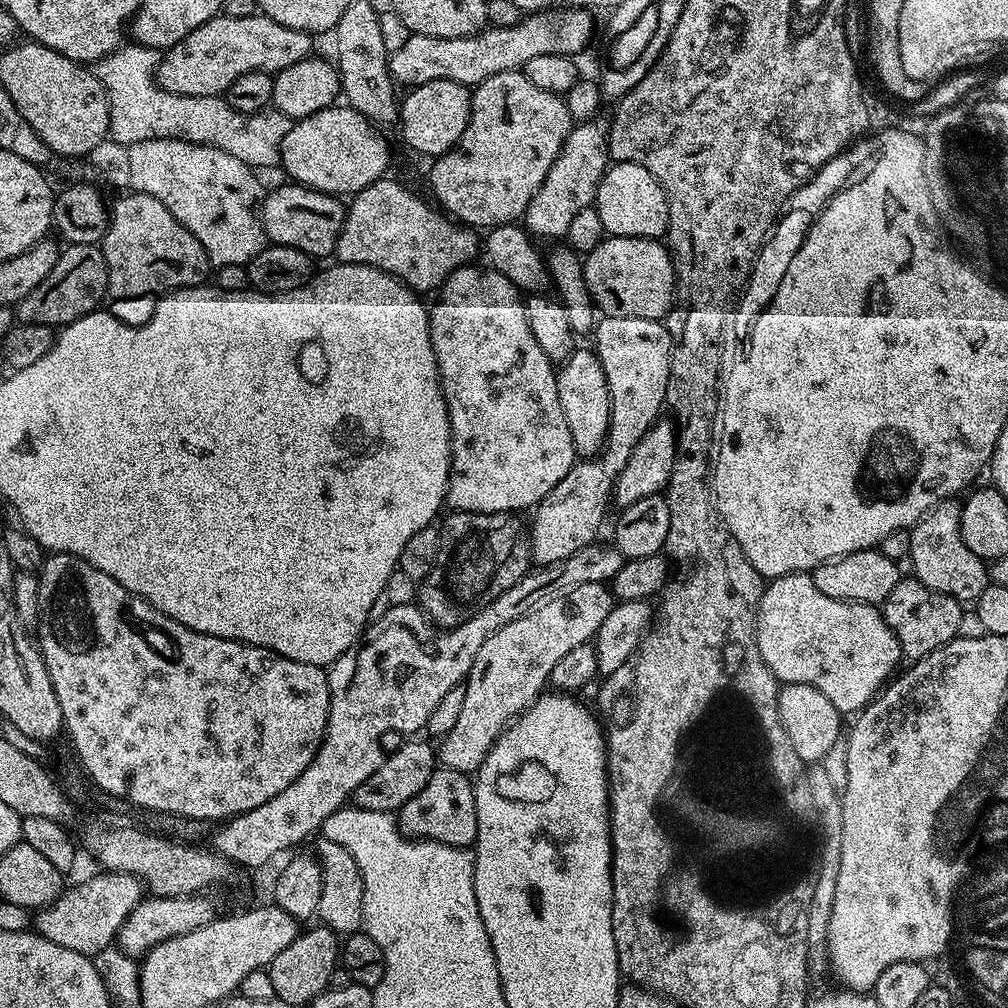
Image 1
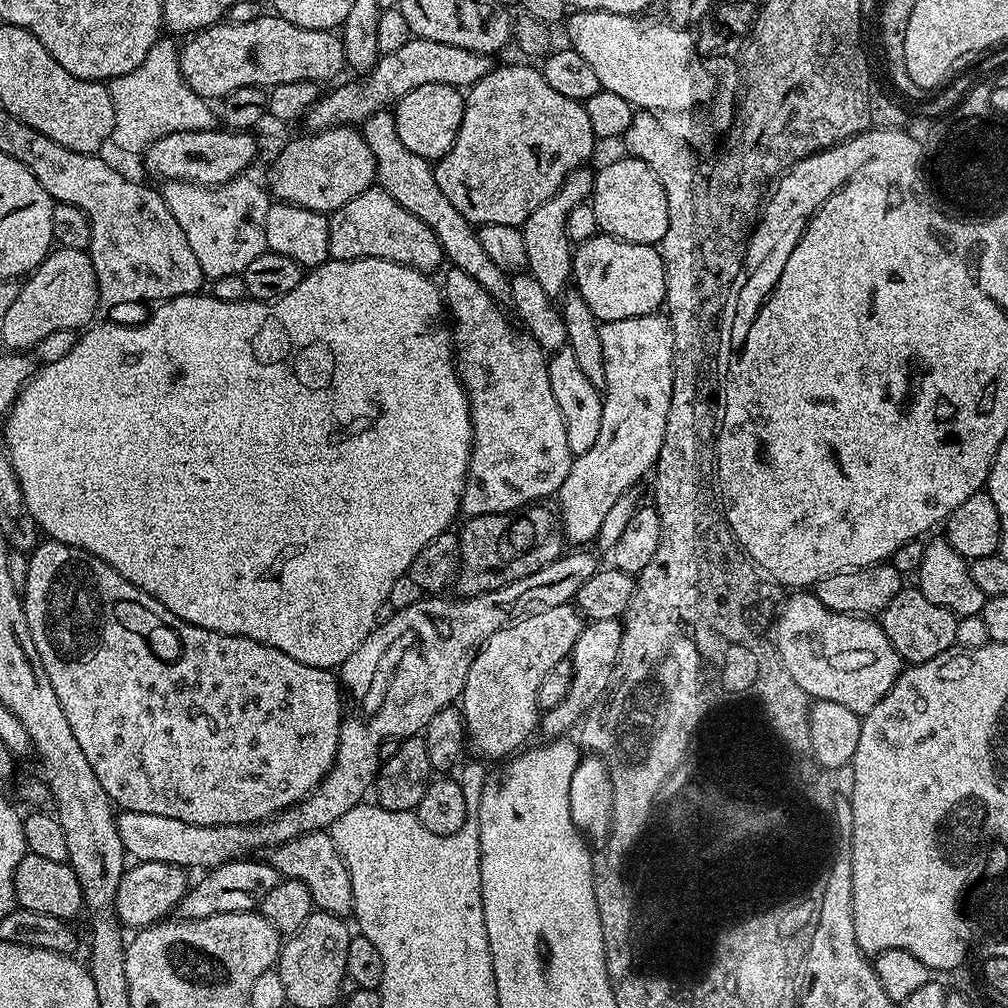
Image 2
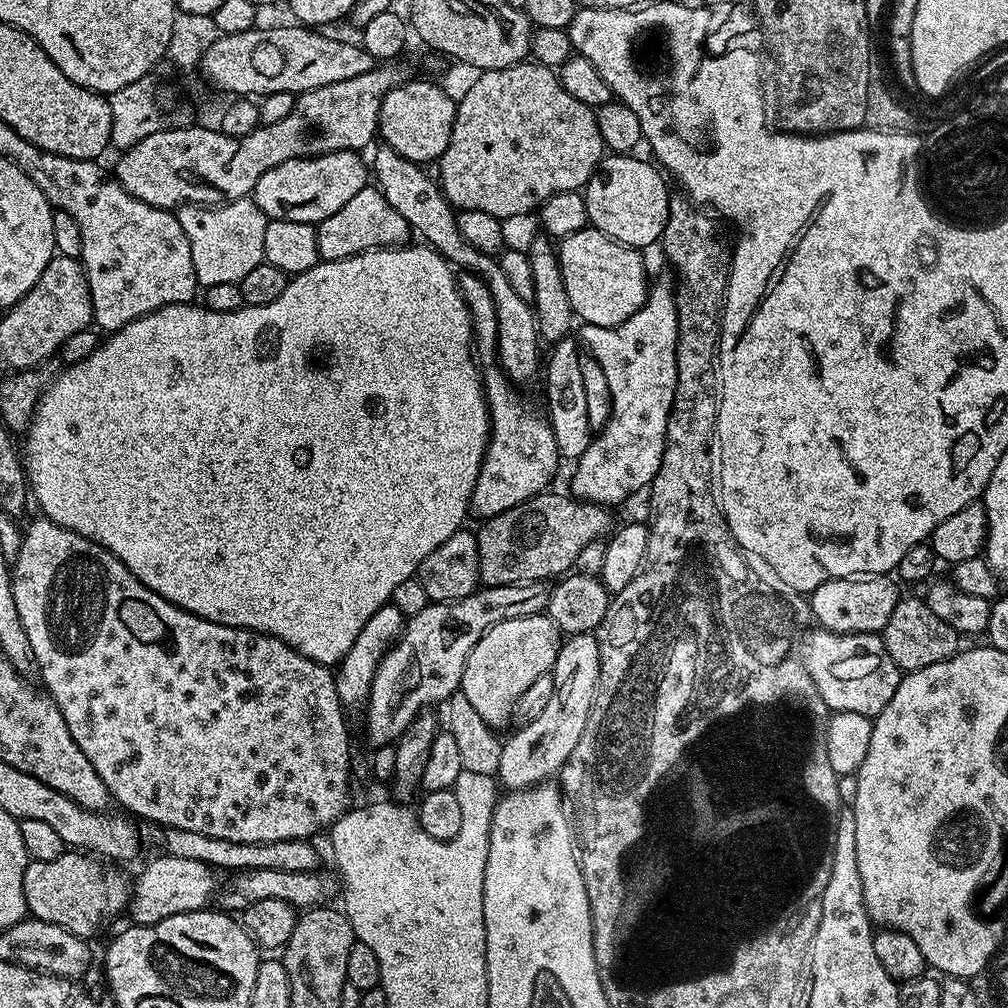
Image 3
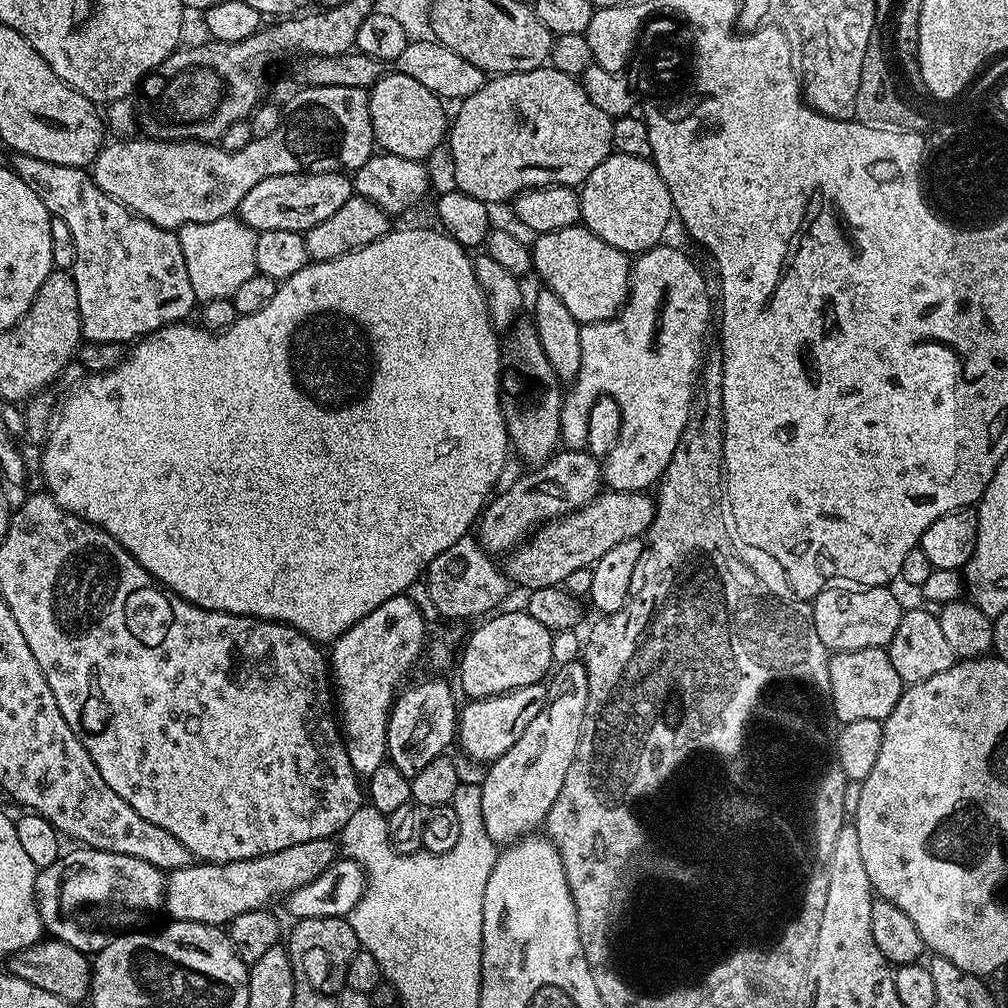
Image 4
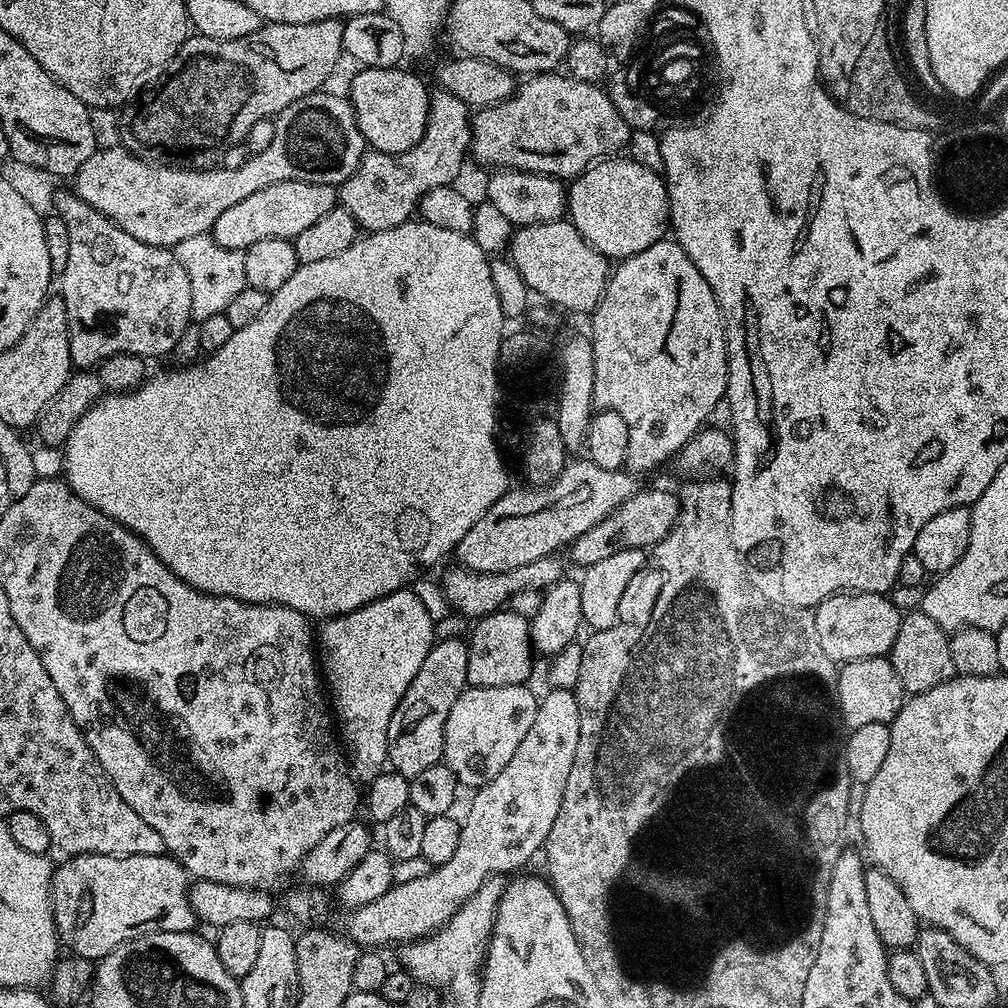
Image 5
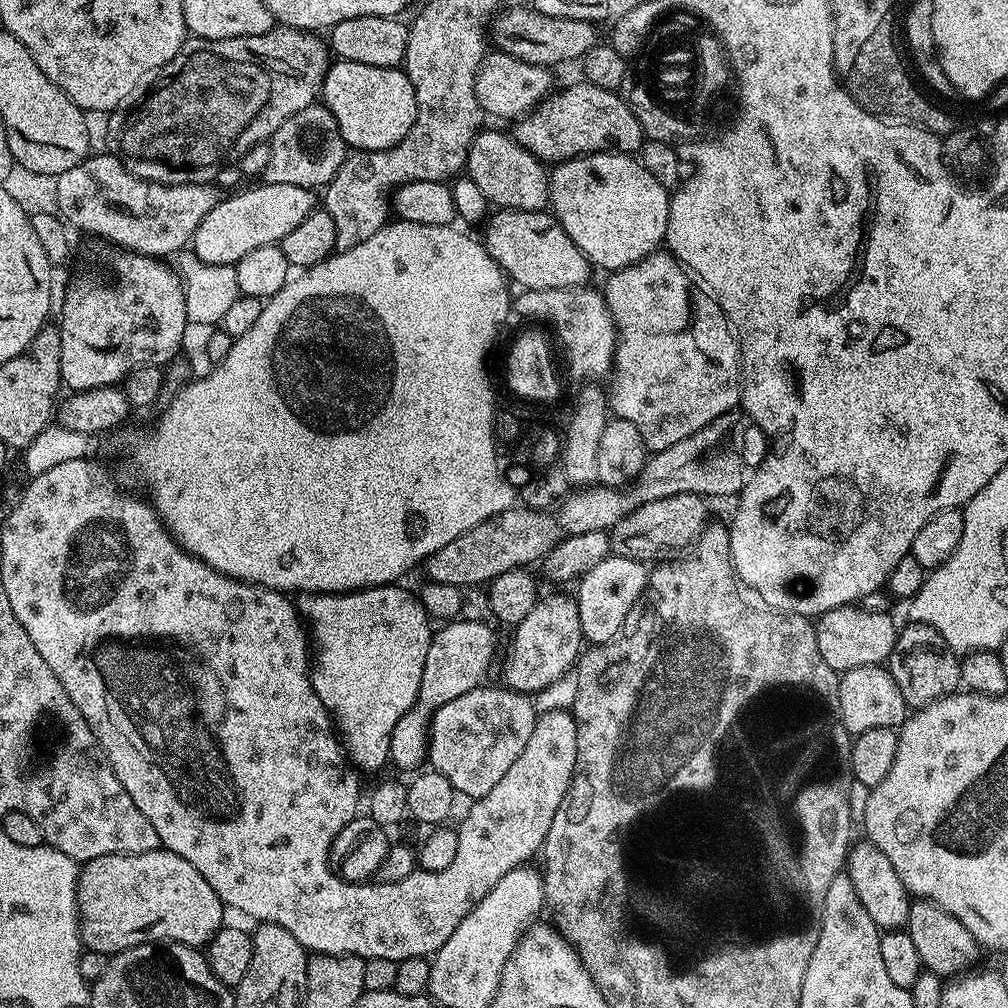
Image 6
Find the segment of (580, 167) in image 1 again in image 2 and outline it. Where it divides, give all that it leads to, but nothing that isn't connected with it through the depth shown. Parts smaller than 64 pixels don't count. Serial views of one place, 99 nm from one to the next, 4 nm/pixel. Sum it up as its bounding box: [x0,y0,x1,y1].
[522,166,594,298]

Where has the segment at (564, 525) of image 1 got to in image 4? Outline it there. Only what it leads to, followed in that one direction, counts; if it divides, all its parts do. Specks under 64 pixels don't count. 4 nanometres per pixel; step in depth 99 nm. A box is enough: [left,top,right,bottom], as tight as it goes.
[580,242,714,492]

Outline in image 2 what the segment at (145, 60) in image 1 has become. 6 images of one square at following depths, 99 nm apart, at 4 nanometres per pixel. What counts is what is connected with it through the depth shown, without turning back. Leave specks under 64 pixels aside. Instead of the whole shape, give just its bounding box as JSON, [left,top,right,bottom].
[107,37,216,156]

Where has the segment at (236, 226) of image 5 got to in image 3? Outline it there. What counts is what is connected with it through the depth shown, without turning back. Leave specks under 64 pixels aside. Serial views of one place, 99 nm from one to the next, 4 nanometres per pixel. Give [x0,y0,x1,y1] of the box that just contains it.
[251,152,370,224]

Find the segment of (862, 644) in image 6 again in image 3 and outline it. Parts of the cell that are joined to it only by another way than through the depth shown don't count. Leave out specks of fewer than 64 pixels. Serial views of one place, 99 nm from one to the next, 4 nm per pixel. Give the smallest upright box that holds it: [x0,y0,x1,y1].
[810,574,902,634]

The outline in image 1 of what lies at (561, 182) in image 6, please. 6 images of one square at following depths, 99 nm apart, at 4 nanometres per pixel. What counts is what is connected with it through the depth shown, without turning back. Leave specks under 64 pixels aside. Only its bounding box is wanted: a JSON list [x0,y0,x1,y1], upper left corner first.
[594,162,668,238]

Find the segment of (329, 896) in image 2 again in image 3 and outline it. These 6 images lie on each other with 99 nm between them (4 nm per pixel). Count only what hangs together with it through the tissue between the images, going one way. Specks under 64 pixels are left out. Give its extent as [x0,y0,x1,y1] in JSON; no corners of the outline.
[163,828,320,872]

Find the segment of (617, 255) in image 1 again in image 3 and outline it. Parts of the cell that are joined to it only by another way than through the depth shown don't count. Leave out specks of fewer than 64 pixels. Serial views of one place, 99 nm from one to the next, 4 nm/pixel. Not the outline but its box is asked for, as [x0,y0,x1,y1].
[558,226,650,328]

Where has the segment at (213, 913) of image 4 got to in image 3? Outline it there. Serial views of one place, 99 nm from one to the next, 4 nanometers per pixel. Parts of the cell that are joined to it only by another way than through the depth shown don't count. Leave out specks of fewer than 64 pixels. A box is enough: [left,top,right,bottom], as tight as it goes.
[130,854,217,925]

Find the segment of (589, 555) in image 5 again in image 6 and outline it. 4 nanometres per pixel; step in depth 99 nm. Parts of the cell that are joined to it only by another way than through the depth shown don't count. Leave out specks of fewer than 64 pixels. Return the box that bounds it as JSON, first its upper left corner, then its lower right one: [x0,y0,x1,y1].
[611,494,709,562]

